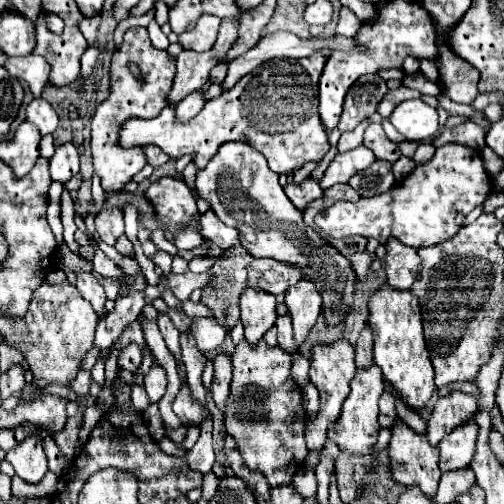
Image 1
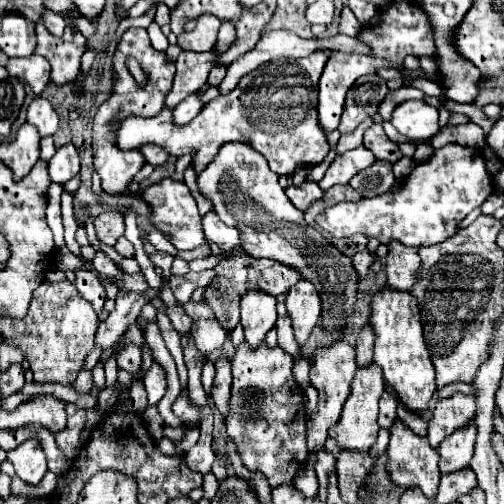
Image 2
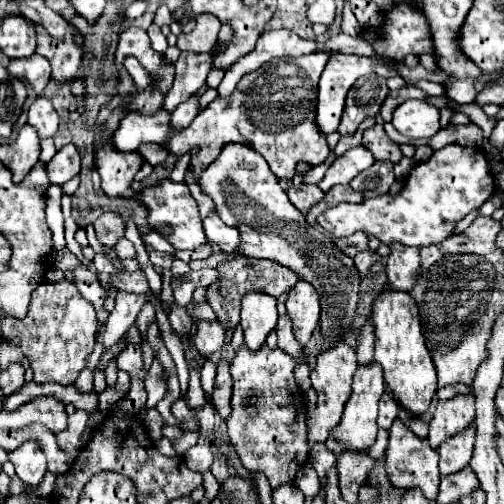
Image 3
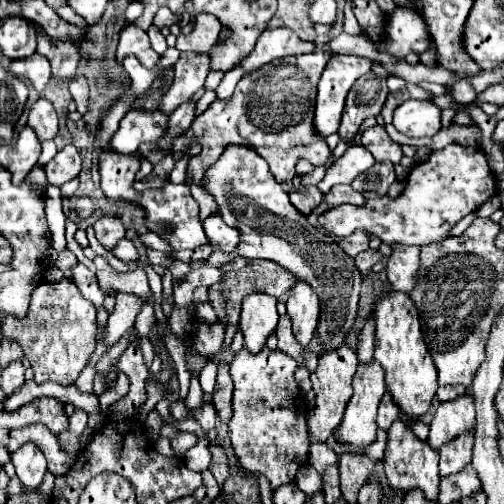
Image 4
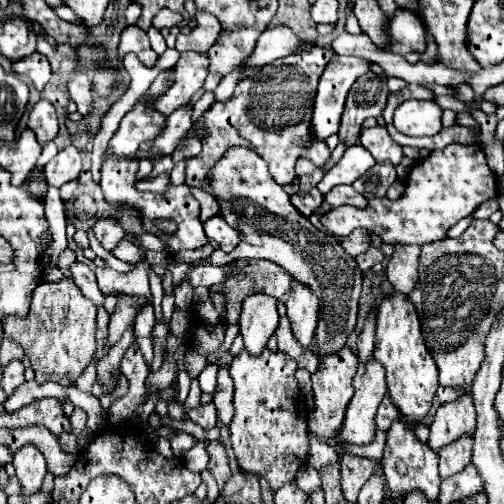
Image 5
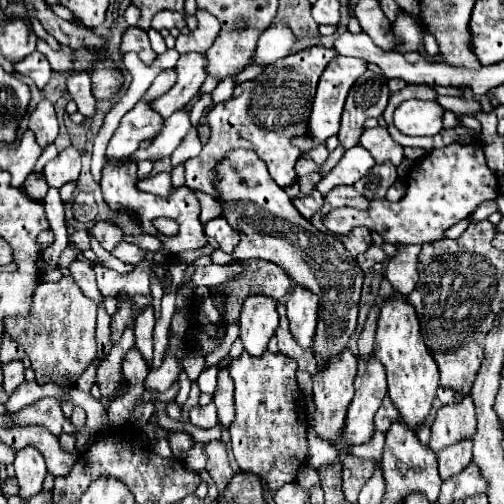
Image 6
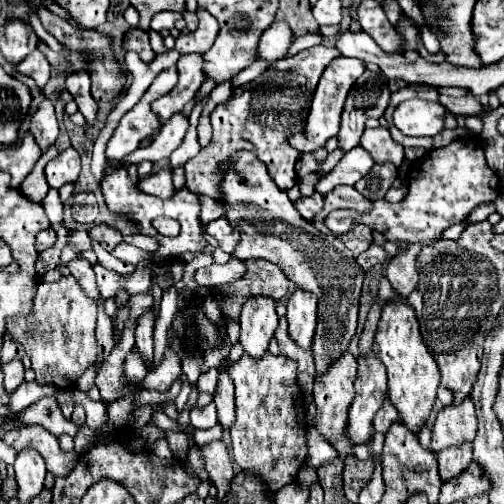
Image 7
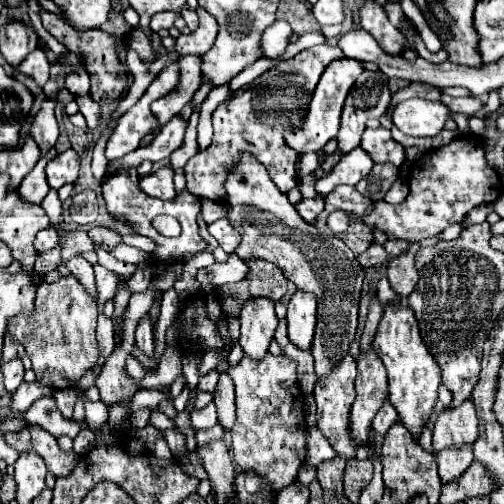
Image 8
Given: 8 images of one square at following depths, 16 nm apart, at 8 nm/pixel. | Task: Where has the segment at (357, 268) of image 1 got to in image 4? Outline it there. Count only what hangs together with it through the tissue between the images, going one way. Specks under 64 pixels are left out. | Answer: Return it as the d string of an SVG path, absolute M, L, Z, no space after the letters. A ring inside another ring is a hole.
M366 250L366 252L360 252L360 254L354 258L356 268L360 270L362 276L366 276L368 270L370 270L376 262L380 262L380 260L382 260L382 256L380 256L378 250Z

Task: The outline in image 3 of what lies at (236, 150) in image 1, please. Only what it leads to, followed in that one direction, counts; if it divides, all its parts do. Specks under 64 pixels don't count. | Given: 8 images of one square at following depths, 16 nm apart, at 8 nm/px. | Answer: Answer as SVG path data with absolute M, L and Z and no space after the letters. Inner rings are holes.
M226 144L224 152L220 152L220 156L202 172L200 180L198 180L200 190L210 196L214 200L216 206L216 214L224 220L224 224L234 226L240 230L240 254L244 256L252 256L252 258L270 258L276 260L282 266L288 266L290 270L294 270L302 280L310 282L316 292L322 296L322 332L338 332L344 334L344 330L350 324L350 318L354 316L356 310L356 300L358 300L358 284L360 284L360 276L358 270L354 268L352 258L344 256L334 244L332 238L326 236L320 230L314 230L310 224L306 224L304 214L296 212L296 208L292 208L292 202L288 200L286 192L282 190L280 182L276 180L276 176L272 176L272 170L268 168L268 162L254 152L254 148L248 148L244 144Z

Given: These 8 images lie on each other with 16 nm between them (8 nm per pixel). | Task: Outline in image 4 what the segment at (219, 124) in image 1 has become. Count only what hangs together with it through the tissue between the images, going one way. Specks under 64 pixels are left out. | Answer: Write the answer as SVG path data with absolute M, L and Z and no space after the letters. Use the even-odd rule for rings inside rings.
M314 50L312 54L284 60L282 64L264 64L252 74L246 74L230 98L214 100L188 130L172 140L172 154L188 150L192 142L200 144L200 154L188 162L188 174L192 174L194 184L200 184L202 172L214 164L216 156L220 156L228 144L242 144L256 150L268 162L270 172L278 182L288 182L294 178L294 166L298 160L324 164L330 156L330 148L316 132L314 104L318 78L328 58L330 52ZM128 112L120 120L120 128L110 140L110 148L120 154L136 152L144 142L158 142L168 134L168 114L166 112Z

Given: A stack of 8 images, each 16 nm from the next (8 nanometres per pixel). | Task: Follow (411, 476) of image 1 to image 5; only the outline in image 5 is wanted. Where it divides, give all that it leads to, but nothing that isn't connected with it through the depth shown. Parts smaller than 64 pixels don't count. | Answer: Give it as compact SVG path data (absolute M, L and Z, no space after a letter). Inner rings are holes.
M396 420L388 430L388 440L386 440L384 458L382 458L382 466L384 466L384 474L386 474L386 482L388 482L386 500L392 500L400 494L408 494L412 490L422 490L426 494L426 498L434 502L438 498L438 488L440 488L436 456L438 454L428 444L424 444L416 438L412 428L408 428L402 420Z

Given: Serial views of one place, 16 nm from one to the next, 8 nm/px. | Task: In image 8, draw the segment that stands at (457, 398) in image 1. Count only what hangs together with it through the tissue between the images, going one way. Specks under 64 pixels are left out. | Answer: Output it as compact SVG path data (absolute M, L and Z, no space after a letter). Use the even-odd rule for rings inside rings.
M464 400L460 406L444 408L432 430L432 448L440 452L450 446L472 444L478 436L478 418L472 400Z

